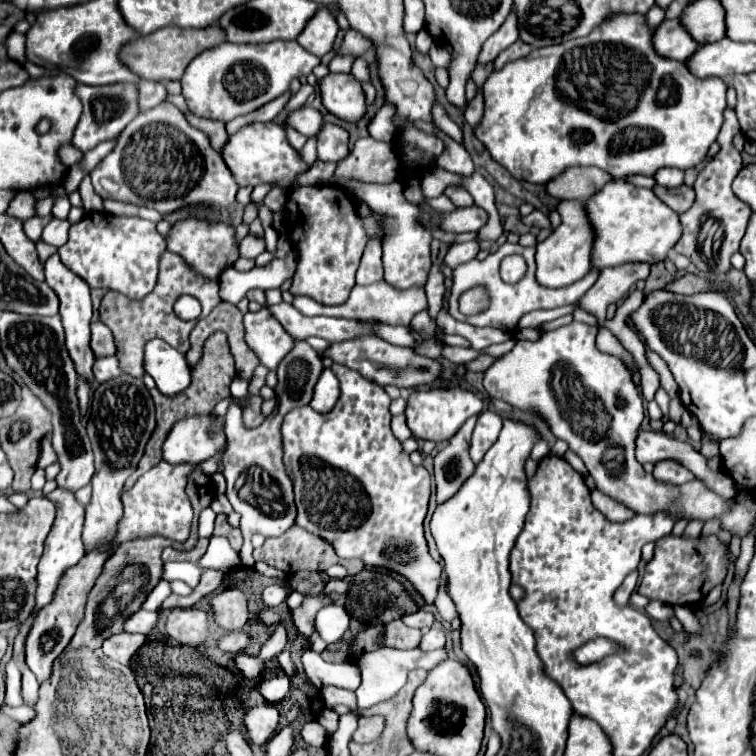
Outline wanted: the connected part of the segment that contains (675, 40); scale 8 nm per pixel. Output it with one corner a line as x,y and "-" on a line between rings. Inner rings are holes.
664,20
652,36
652,46
654,50
670,60
680,60
684,62
688,56
694,54
698,44
688,36
688,32
682,28
680,20

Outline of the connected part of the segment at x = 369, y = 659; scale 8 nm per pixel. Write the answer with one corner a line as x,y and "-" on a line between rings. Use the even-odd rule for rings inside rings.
380,648
376,652
368,652
360,658
358,666
361,671
361,684
356,690
358,696
358,706
360,708
368,708
374,706
378,702
384,702
392,696
396,696
396,692
406,684
406,678
412,670
416,668
424,668
424,670
432,670
436,664
440,664
446,658
446,650
438,648
432,652
424,652
420,648
412,648
412,650
398,650
398,648

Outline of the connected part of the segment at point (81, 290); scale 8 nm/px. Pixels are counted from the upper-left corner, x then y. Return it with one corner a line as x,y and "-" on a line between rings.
52,254
46,260
44,270
46,270
46,284
60,298
60,316
62,316
62,324
64,324
64,330
66,330
66,348
70,352
70,358
74,360
76,372
92,382
92,364
94,364
96,356
94,356
94,352
90,348
90,320
92,320
90,288
88,288
88,284
80,276
74,276
74,272
70,272
62,264
62,260
58,260
58,254

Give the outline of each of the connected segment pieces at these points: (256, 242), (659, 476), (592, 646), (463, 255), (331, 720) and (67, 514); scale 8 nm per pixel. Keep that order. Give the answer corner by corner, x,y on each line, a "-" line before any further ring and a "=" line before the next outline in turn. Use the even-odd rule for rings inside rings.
248,234
242,242
240,242
240,256
244,258
256,258
258,254
262,254
266,250
264,238
258,238
254,234
=
658,462
654,466
654,478
662,484
674,484
674,486
682,486
684,482
694,480
694,474
688,472
686,468
682,468
676,462
=
598,638
598,640
592,640
590,644
576,648
572,657
579,664
587,665
598,662
604,656
614,654
616,650
618,650
618,644
610,644
610,640
606,640
606,638
=
462,242
462,244
452,244
452,246
448,248
446,256
444,256
444,264
446,264
448,268
452,268
452,270
454,270
456,266
460,266
460,264
464,264
464,262
468,262
468,260
476,258
478,250
480,250
478,242
=
322,712
322,714
318,714
318,722
326,728
328,734
334,734
336,728
338,728
338,714
334,714
334,712
=
56,488
48,498
56,504
56,522
50,532
50,538
46,538
46,548
38,566
38,590
36,590
36,610
42,608
42,604
48,604
54,598
54,592
58,588
58,580
62,578
62,572
84,556
84,544
82,544
82,524
84,524
84,506
76,500
74,492

